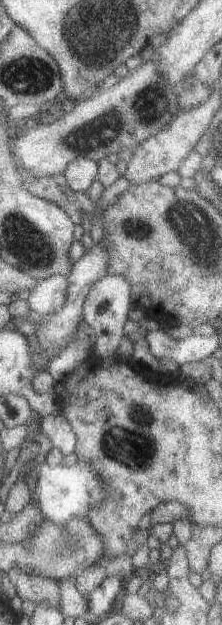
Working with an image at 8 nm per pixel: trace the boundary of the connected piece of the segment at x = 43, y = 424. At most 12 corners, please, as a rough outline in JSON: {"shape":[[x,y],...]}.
{"shape":[[56,410],[42,416],[38,430],[63,454],[73,453],[75,435]]}

